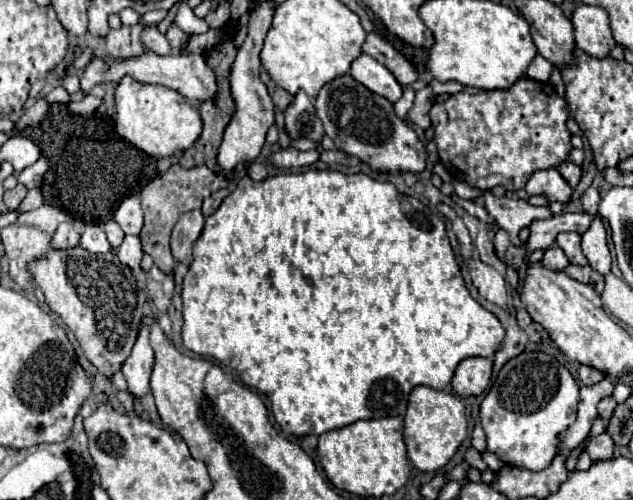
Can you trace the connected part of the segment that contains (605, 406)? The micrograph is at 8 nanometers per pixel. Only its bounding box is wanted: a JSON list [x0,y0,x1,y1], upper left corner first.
[599,397,617,421]

